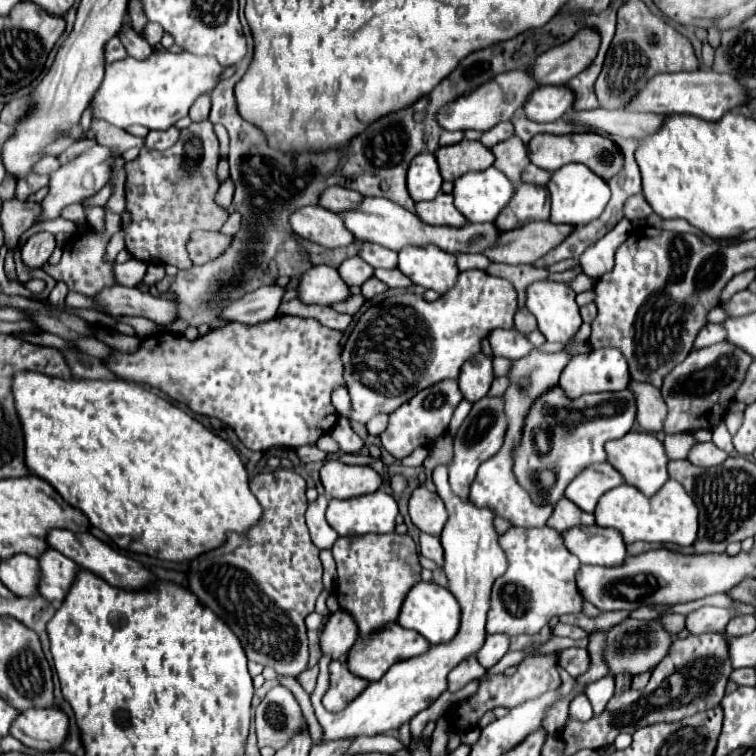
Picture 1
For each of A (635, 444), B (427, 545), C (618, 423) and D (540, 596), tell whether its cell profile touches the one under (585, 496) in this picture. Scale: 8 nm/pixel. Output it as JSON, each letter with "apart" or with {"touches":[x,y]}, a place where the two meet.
{"A":{"touches":[616,470]},"B":"apart","C":{"touches":[580,473]},"D":"apart"}

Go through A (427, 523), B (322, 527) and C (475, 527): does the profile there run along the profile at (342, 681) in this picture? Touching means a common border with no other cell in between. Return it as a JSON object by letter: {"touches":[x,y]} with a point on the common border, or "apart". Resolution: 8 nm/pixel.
{"A":"apart","B":"apart","C":{"touches":[327,690]}}

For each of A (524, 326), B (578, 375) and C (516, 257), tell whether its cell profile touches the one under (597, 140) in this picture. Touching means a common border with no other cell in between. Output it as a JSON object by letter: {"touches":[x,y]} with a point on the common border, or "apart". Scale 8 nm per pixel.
{"A":"apart","B":"apart","C":"apart"}

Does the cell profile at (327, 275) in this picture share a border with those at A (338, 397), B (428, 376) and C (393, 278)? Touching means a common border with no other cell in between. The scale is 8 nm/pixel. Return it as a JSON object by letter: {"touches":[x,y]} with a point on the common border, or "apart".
{"A":"apart","B":"apart","C":"apart"}

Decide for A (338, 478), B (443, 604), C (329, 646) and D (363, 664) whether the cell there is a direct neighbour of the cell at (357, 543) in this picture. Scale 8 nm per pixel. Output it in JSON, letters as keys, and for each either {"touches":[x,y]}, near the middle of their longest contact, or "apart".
{"A":"apart","B":{"touches":[404,598]},"C":{"touches":[353,618]},"D":{"touches":[377,629]}}

